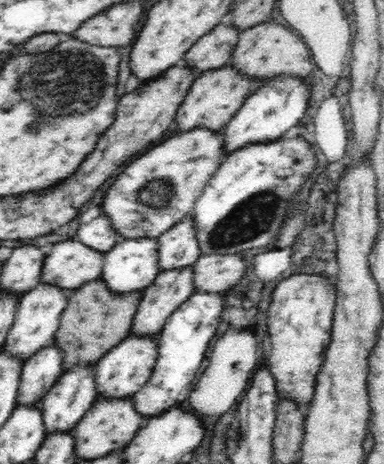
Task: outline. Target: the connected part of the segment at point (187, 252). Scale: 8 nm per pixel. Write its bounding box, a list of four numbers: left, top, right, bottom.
[158,213,201,272]

